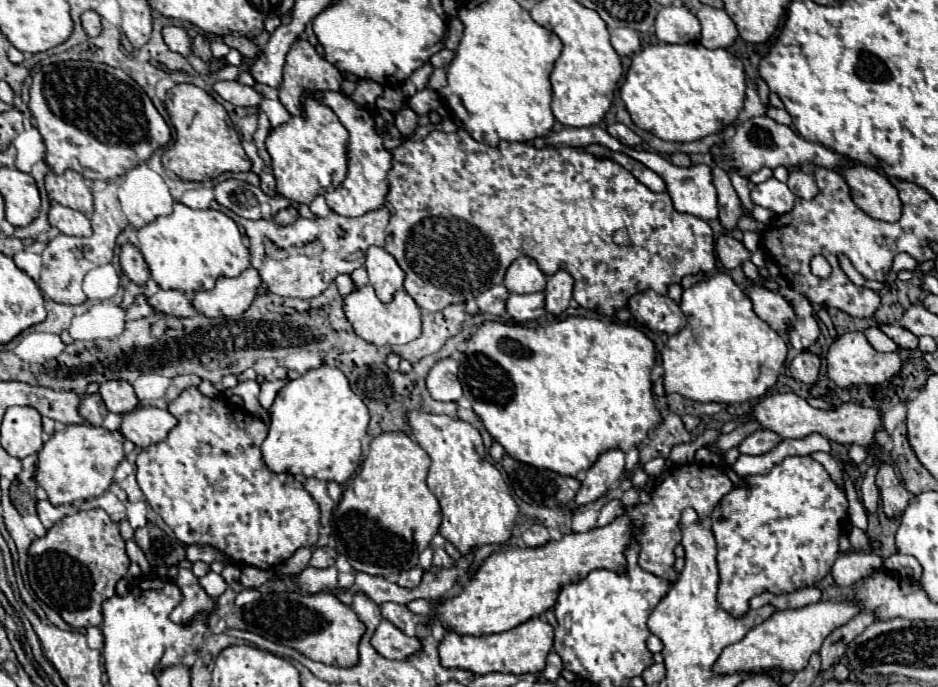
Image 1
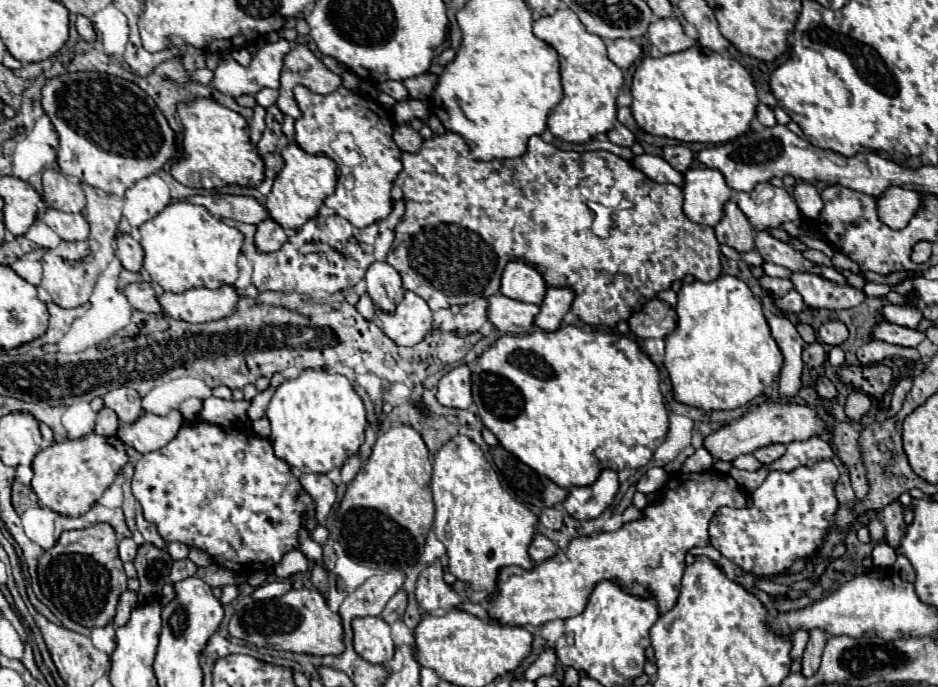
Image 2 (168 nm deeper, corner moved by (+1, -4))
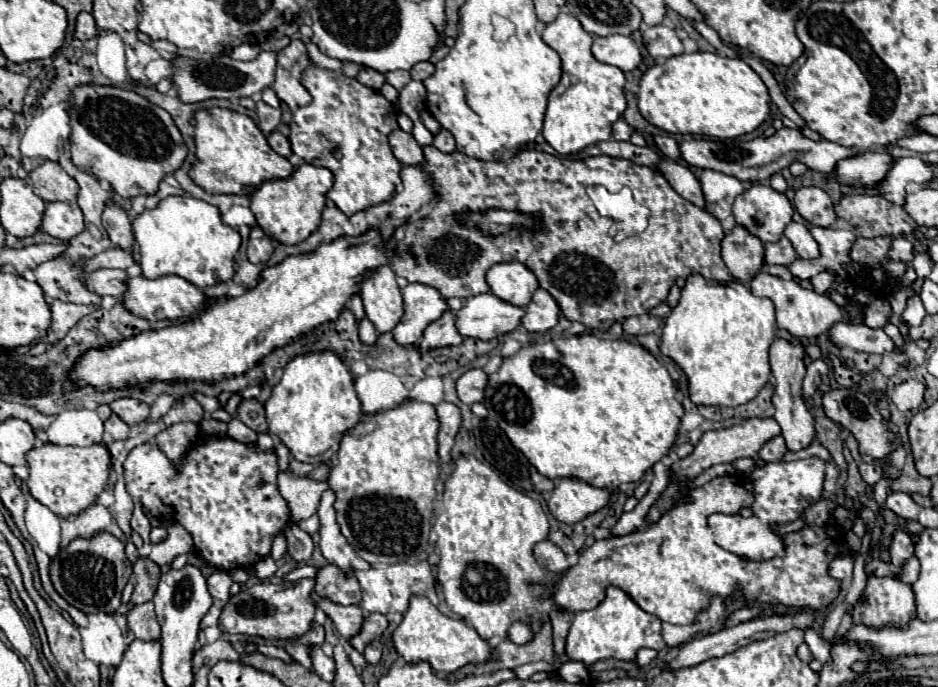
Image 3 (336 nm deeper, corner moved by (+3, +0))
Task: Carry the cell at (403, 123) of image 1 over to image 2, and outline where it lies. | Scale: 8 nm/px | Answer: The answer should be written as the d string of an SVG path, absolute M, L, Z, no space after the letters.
M398 125L394 129L394 141L400 147L400 151L406 151L406 153L418 153L422 145L422 137L418 135L418 131L410 129L408 125Z

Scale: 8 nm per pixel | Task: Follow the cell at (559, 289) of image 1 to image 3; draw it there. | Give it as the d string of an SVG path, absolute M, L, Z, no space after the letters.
M538 289L532 297L532 303L526 305L526 315L522 317L522 325L532 333L548 331L558 323L558 315L560 315L560 307L556 299L548 291Z

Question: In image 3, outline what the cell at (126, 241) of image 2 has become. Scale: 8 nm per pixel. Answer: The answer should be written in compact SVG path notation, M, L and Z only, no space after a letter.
M106 205L104 215L102 215L102 223L104 223L106 231L108 231L108 237L110 237L112 245L120 247L122 251L132 251L132 247L134 247L134 233L132 233L130 219L124 213L122 207Z

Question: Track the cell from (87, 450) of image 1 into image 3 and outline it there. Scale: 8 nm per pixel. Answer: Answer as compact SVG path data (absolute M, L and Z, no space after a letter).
M44 443L28 451L26 461L30 467L30 475L26 479L30 495L62 517L78 515L90 507L102 493L110 471L110 453L102 443L88 447L60 447L54 443Z

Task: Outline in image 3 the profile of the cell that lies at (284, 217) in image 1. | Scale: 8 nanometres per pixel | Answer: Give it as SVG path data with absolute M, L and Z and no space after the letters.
M258 225L252 227L250 231L250 241L248 241L248 259L252 263L266 263L274 251L274 245L276 241L264 233L264 229L260 229Z

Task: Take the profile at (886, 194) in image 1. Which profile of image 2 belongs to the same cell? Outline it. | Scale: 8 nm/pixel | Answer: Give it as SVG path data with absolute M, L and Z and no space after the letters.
M890 187L890 191L886 191L882 199L878 199L880 219L894 229L906 227L920 207L922 207L922 195L918 195L918 191L902 187Z

